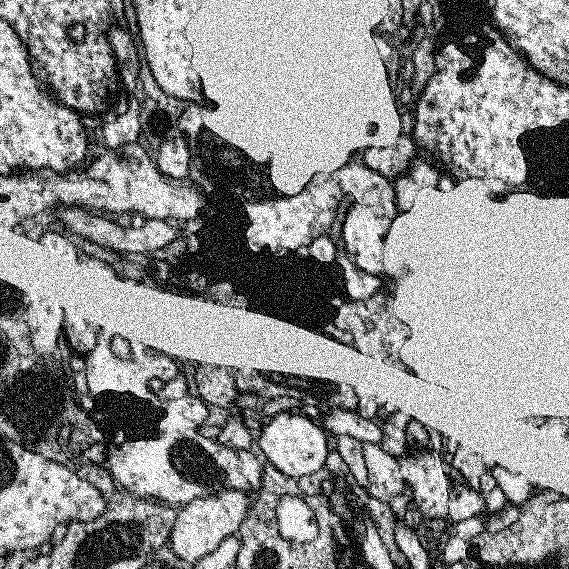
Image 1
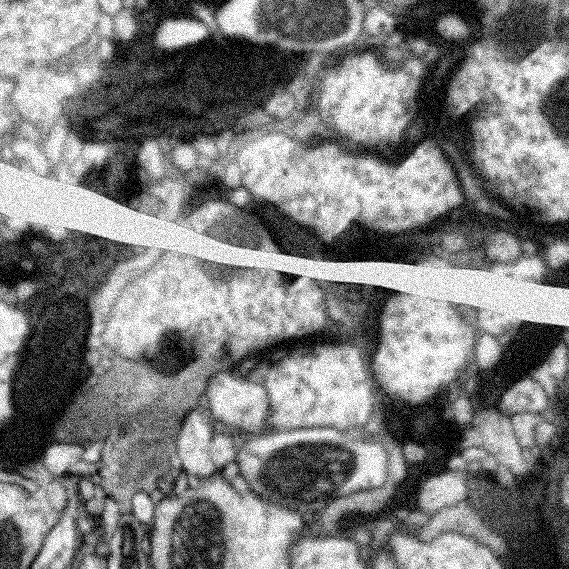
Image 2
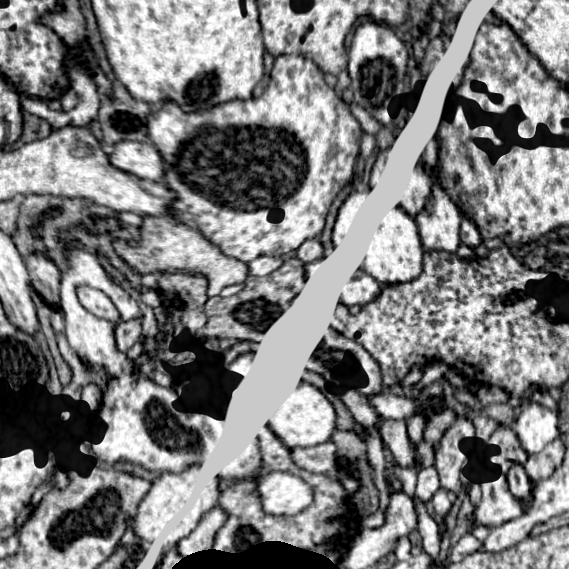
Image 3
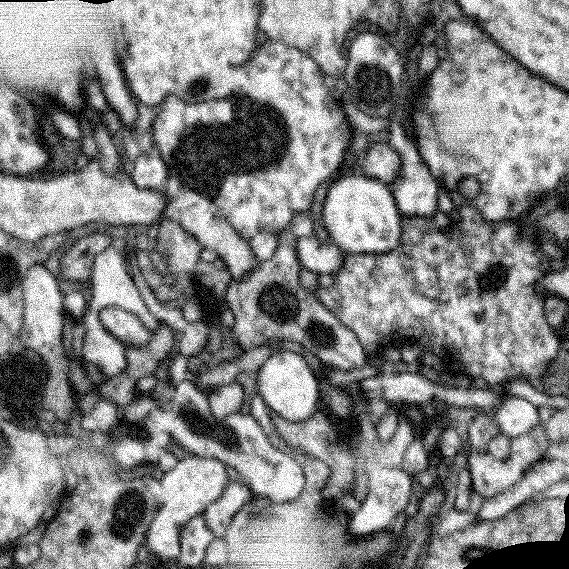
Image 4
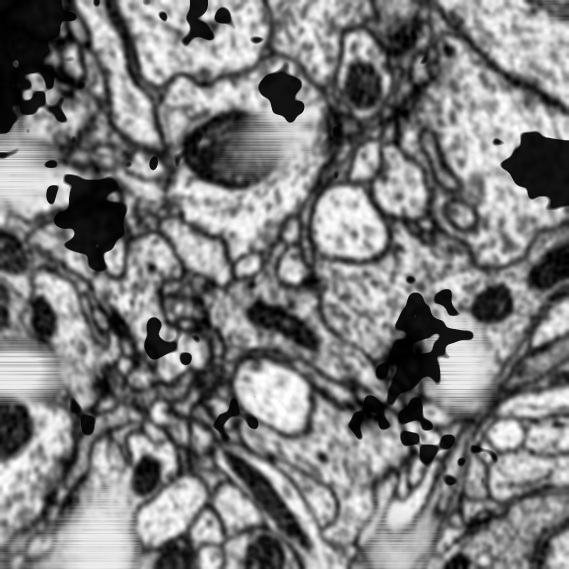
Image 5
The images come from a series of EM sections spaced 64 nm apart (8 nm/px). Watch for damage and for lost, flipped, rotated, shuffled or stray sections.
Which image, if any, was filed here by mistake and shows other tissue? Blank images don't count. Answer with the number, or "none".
2

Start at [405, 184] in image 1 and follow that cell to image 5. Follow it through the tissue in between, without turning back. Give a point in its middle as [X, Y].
[399, 192]

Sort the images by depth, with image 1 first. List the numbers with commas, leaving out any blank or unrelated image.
1, 3, 4, 5

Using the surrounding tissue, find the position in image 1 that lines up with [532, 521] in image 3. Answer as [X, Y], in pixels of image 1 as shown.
[502, 511]

